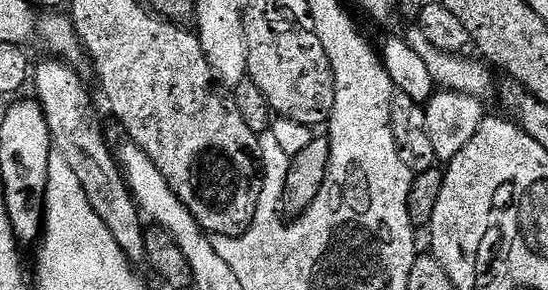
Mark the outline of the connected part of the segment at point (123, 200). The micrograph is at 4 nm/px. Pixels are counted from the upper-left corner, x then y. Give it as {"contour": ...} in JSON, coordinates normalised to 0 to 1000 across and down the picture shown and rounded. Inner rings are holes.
{"contour":[[[84,197],[71,231],[68,221],[60,234],[58,303],[62,300],[64,314],[60,324],[66,331],[66,352],[80,376],[80,417],[88,417],[88,459],[97,517],[109,541],[117,541],[117,555],[124,555],[124,569],[130,572],[131,597],[139,597],[139,614],[146,624],[146,652],[153,652],[175,748],[182,748],[182,762],[190,762],[190,776],[197,776],[197,803],[204,803],[204,817],[212,817],[212,845],[219,845],[219,859],[239,907],[257,910],[266,886],[266,797],[263,779],[259,783],[261,745],[230,641],[223,586],[204,521],[193,510],[192,486],[164,441],[164,341],[157,331],[157,300],[150,290],[148,266],[135,245],[141,241],[130,221],[104,197]]]}

